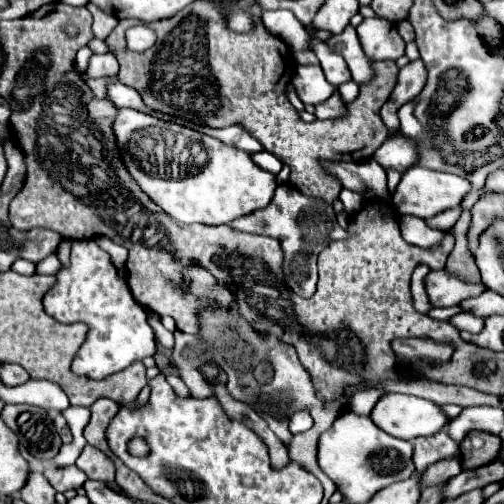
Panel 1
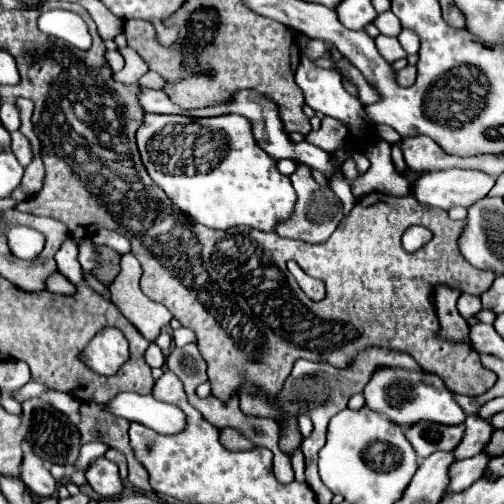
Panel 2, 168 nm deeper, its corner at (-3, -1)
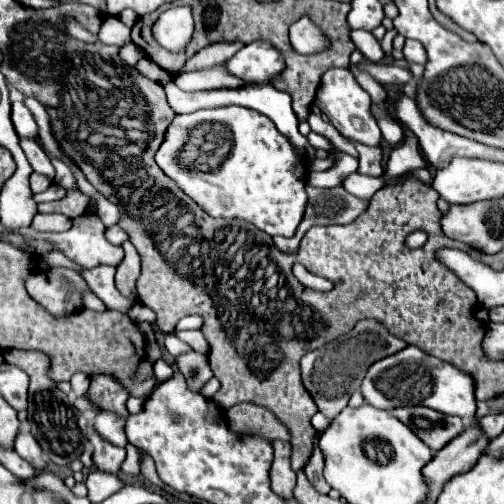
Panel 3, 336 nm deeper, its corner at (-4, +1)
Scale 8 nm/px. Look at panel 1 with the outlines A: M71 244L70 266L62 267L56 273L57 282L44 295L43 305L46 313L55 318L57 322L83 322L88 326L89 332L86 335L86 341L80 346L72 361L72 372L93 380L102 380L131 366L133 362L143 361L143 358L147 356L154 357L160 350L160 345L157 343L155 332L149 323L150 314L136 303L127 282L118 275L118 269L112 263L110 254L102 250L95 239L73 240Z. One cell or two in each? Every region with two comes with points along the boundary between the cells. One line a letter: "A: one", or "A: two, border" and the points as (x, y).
A: one

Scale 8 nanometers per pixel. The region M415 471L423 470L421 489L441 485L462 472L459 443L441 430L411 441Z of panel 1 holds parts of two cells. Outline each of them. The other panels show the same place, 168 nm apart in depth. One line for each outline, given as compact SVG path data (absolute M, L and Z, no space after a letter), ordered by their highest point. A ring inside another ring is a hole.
M441 430L432 436L423 436L411 441L415 471L425 470L443 458L453 458L459 452L459 443Z
M461 452L455 454L453 458L443 458L423 470L423 479L421 480L421 489L427 486L441 485L441 482L447 481L453 476L462 472Z

